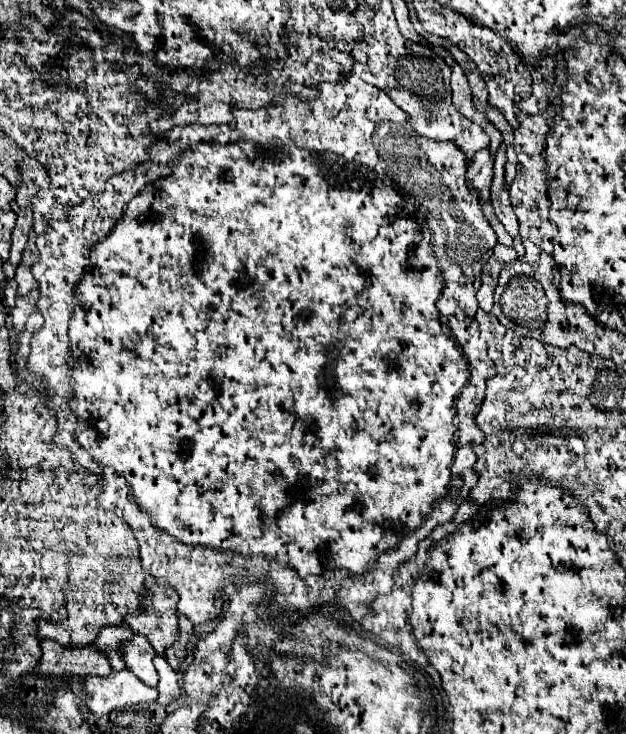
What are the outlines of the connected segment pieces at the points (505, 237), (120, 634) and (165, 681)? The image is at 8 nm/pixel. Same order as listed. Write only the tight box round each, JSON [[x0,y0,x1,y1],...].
[[467,150,513,246],[95,624,133,672],[153,656,181,706]]

